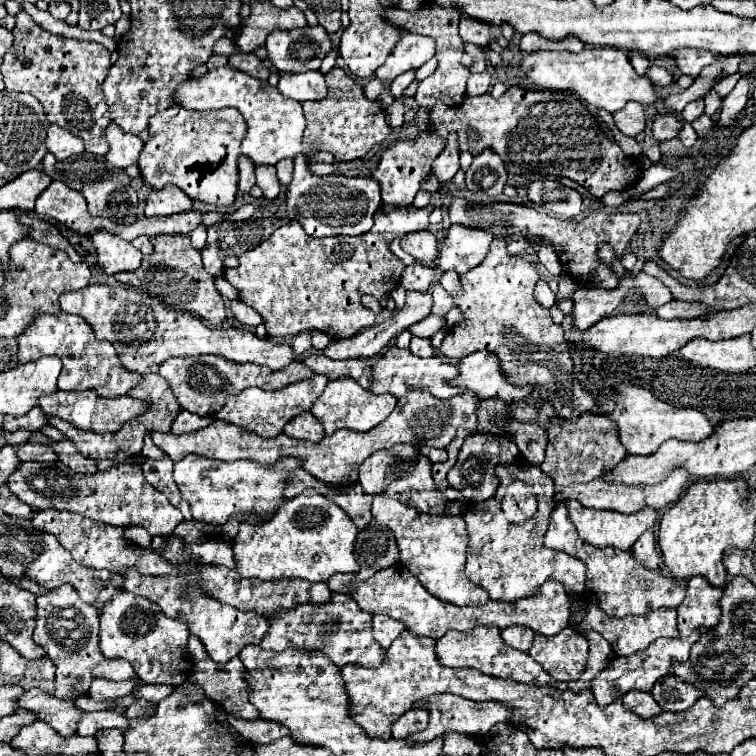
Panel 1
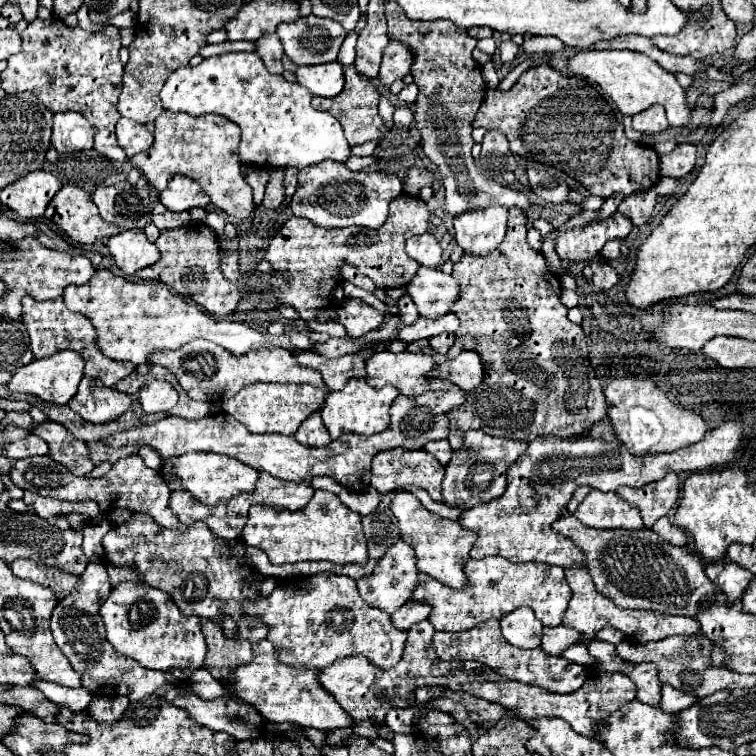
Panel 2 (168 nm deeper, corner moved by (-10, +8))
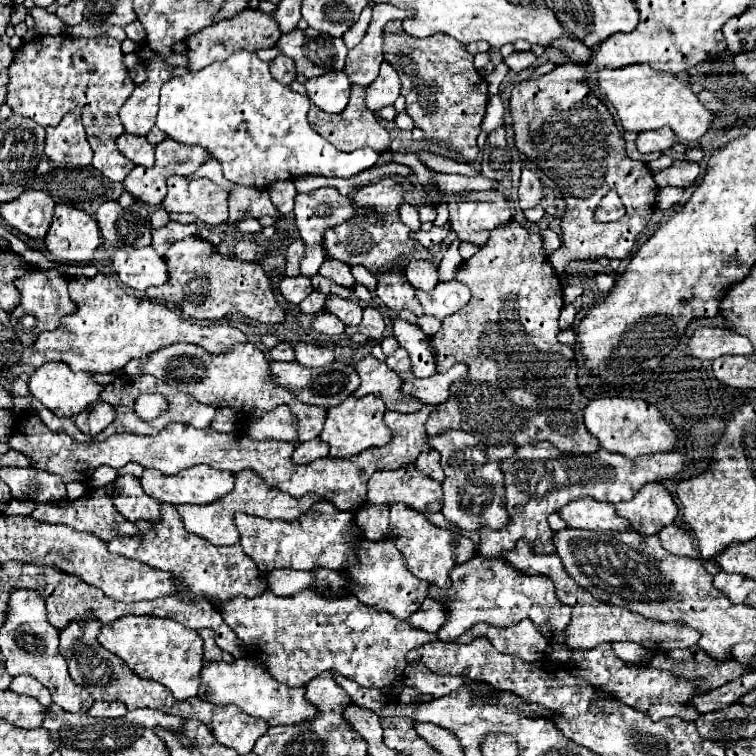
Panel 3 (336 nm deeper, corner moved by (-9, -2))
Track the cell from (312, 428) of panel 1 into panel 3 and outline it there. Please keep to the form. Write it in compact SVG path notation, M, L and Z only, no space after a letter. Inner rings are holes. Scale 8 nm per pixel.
M313 438L313 440L297 444L297 448L293 452L293 462L295 464L309 464L317 458L325 458L327 454L329 454L327 444L321 438Z

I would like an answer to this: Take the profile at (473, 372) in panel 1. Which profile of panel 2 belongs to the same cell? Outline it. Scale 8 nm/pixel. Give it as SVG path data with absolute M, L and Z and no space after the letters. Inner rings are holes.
M464 350L454 360L446 360L436 370L432 370L430 378L448 380L454 386L458 386L464 392L470 392L472 388L480 386L484 380L484 368L480 362L480 356L472 350Z

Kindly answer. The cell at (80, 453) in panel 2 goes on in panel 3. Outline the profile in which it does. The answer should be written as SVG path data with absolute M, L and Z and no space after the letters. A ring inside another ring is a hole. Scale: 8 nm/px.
M425 406L423 410L419 412L413 412L413 414L401 414L401 412L387 412L385 414L385 424L393 430L393 438L387 446L383 448L367 448L351 458L337 458L333 460L331 456L325 456L325 458L319 458L319 460L313 460L311 464L293 464L291 460L291 454L295 450L293 444L287 444L287 442L279 442L279 440L265 440L265 442L257 442L257 440L249 440L247 436L241 436L239 432L229 432L229 434L223 434L223 432L215 432L213 428L205 428L205 430L197 430L189 424L167 424L159 434L155 436L137 436L137 434L115 434L115 436L109 436L107 440L103 442L95 442L95 444L79 444L75 440L71 440L65 432L51 432L35 412L25 412L19 416L19 420L15 422L13 426L13 434L11 434L11 448L13 450L19 450L23 454L27 454L31 458L31 466L39 468L39 470L45 470L45 472L51 472L51 474L57 474L60 476L63 482L69 483L73 481L83 481L85 474L87 474L87 468L89 472L95 468L95 466L101 466L101 464L107 464L115 470L123 468L127 462L137 462L141 464L143 468L155 468L167 476L179 472L179 470L185 470L185 468L191 468L191 466L197 466L197 464L207 464L211 468L217 468L217 470L227 470L227 472L241 472L241 470L255 470L267 484L269 488L277 488L281 492L287 492L291 494L293 498L301 498L303 494L307 492L313 492L317 494L319 498L325 498L325 500L331 500L339 510L353 510L353 508L361 508L367 504L367 480L371 478L371 474L375 470L395 470L399 466L405 466L405 464L413 464L417 460L417 454L419 452L427 452L431 450L429 446L429 436L427 436L427 430L425 430L425 422L427 418L437 410L437 406Z

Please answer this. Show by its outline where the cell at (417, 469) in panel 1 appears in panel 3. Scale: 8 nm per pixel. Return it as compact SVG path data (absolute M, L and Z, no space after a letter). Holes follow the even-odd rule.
M415 464L369 478L369 504L407 504L419 512L437 512L443 506L441 484L423 476Z

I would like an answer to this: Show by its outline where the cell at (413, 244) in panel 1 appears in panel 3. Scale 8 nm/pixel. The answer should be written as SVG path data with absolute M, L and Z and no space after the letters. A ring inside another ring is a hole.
M411 260L405 268L405 276L413 288L421 290L431 290L439 282L437 268L429 260Z

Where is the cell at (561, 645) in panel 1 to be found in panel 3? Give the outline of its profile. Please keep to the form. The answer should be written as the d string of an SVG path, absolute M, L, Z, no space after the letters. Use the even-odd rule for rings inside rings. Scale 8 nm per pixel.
M611 642L613 652L623 660L623 662L643 662L649 660L651 654L639 646L639 644L631 644L631 642Z

